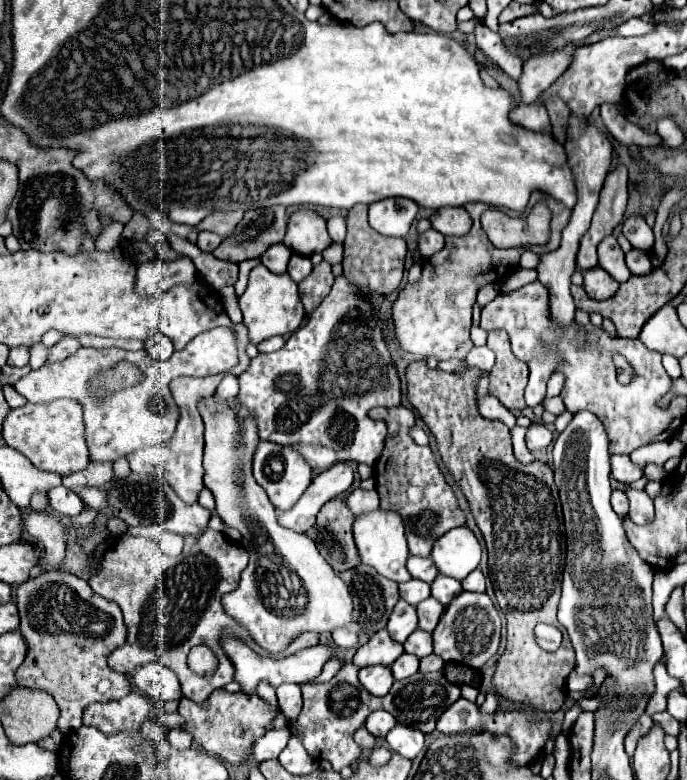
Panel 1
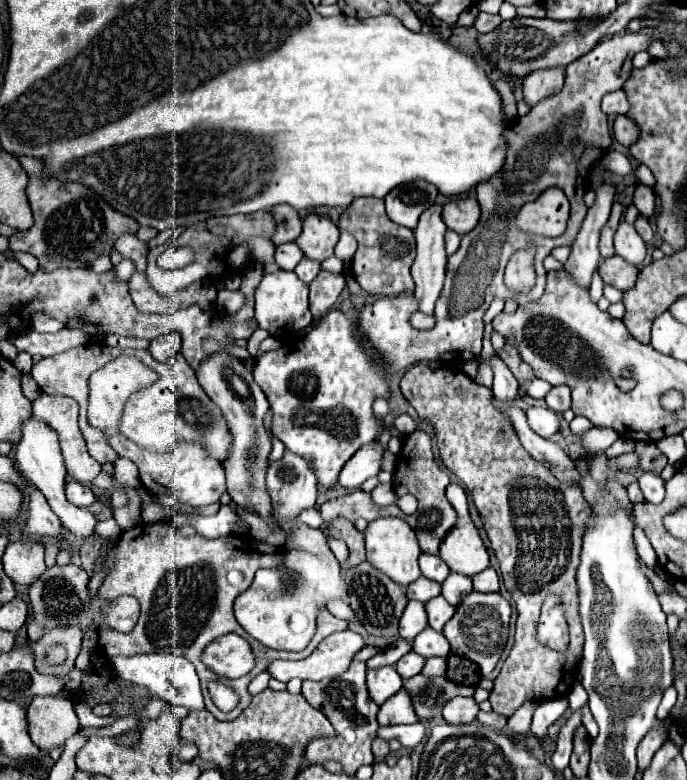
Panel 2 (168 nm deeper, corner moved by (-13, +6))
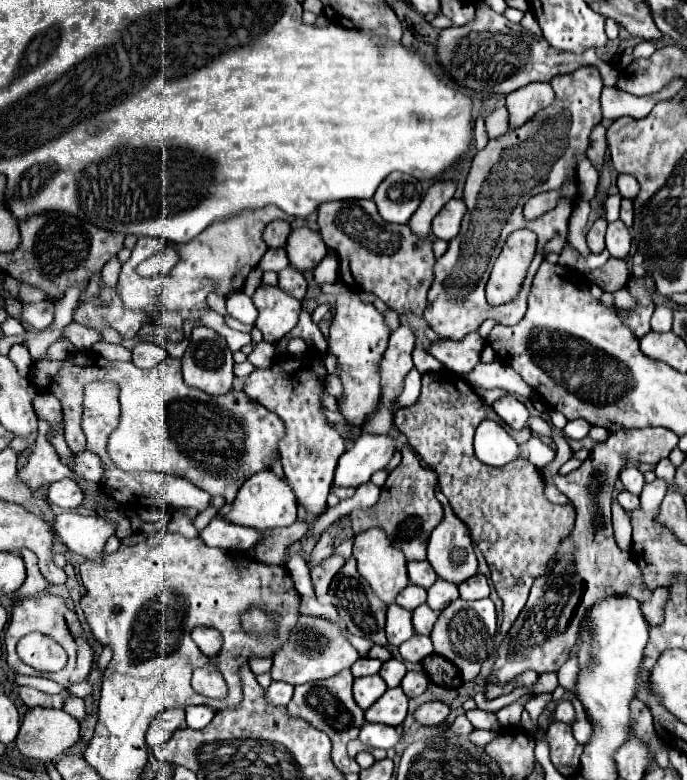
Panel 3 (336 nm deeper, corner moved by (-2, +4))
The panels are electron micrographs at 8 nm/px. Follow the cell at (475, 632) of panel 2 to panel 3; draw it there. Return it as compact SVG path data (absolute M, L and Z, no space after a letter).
M457 598L439 614L435 628L431 632L435 654L451 660L461 670L461 676L465 680L475 680L479 676L483 662L495 652L495 642L493 642L495 624L497 624L497 614L491 598L483 598L475 602Z

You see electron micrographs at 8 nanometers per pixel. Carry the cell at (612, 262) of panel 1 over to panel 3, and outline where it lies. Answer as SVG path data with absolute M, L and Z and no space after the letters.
M621 220L607 226L607 250L613 258L627 258L631 250L631 234Z

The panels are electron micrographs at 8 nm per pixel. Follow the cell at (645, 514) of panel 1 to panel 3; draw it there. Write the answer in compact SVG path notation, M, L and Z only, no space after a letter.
M627 466L623 472L621 472L621 482L625 486L625 490L633 492L633 494L641 494L643 486L645 486L645 480L643 480L643 474L639 468L635 466Z

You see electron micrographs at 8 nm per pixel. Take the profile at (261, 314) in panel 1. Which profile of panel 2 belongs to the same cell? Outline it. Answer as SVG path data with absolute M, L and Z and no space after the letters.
M272 272L264 274L260 286L256 288L256 320L258 326L270 332L274 338L284 338L294 330L312 324L312 314L308 308L308 286L294 272Z

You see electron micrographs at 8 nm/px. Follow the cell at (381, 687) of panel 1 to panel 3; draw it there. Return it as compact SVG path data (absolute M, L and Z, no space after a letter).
M379 674L367 676L367 678L355 678L353 684L353 698L359 708L367 710L373 702L377 702L385 694L387 686L383 684L383 678Z

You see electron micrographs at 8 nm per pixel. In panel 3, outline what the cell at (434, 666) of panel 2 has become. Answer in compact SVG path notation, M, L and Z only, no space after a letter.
M407 672L401 682L401 688L409 698L421 696L427 688L427 676L423 672Z

